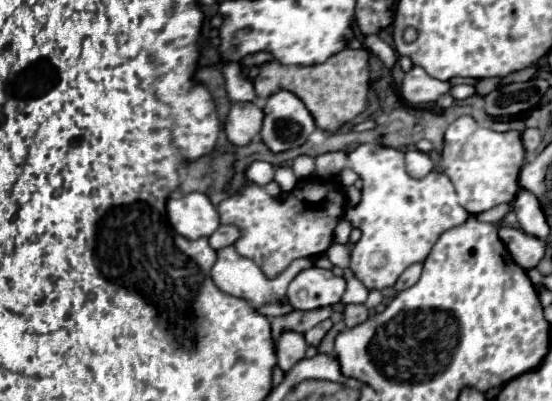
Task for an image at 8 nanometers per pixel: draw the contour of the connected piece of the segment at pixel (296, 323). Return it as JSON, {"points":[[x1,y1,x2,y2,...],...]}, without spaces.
{"points":[[321,307,321,309,313,309,313,311,291,311,289,315,275,317,271,321,273,343,277,343,279,337,281,337,281,333,285,333,285,331,305,333,305,331,313,329,315,325,319,325,321,321,325,321,327,317,331,317,331,313,333,313,331,307]]}

